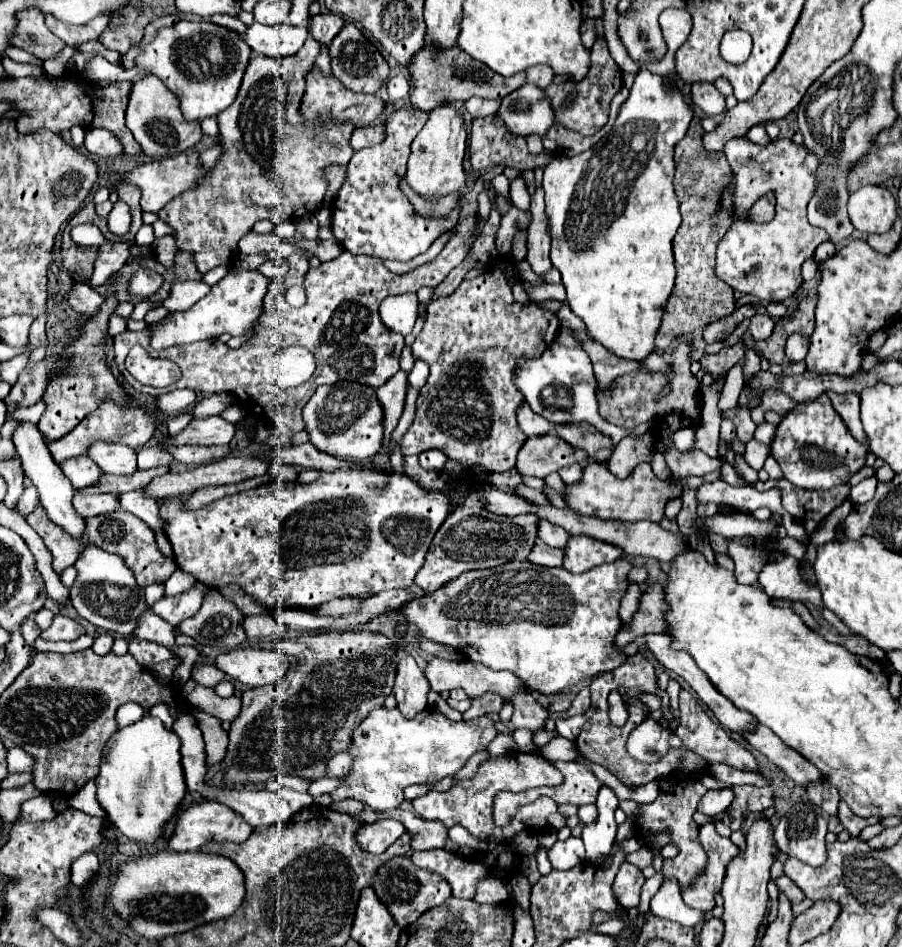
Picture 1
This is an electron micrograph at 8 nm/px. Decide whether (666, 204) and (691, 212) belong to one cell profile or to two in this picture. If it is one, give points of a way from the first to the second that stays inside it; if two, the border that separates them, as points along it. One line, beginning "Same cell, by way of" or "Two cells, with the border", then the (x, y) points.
Two cells, with the border (675, 264), (673, 238), (676, 235), (676, 231), (680, 228), (681, 215), (673, 188), (675, 173), (674, 151)

